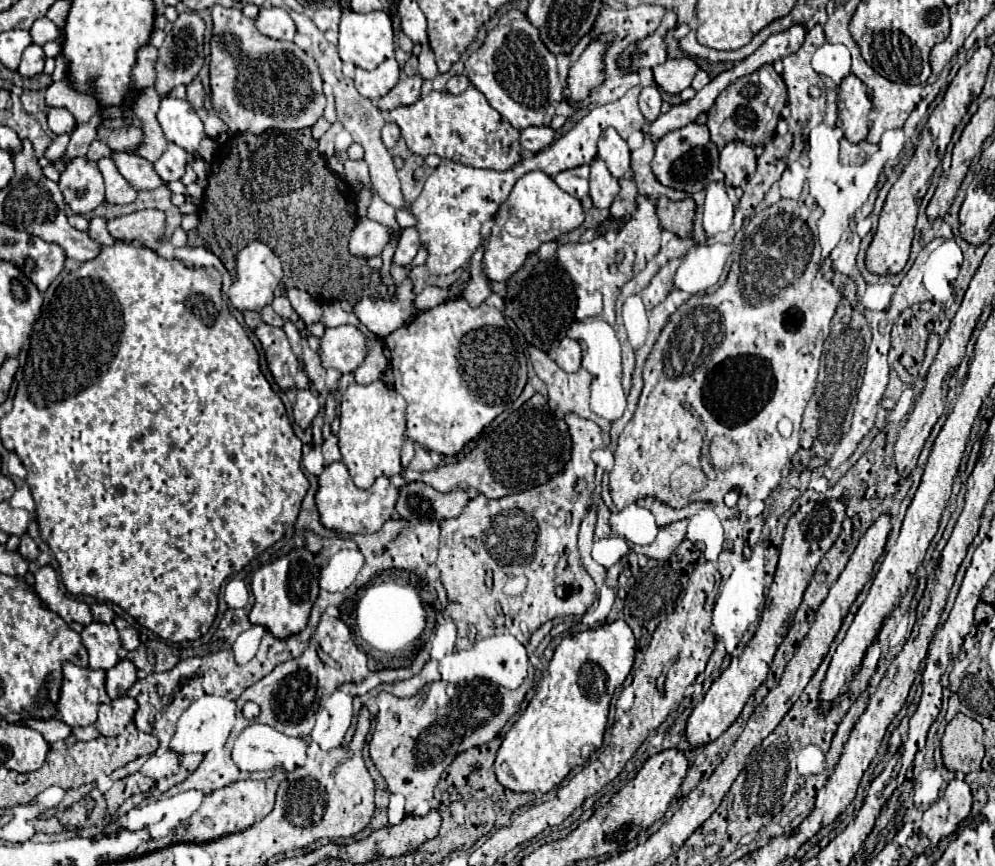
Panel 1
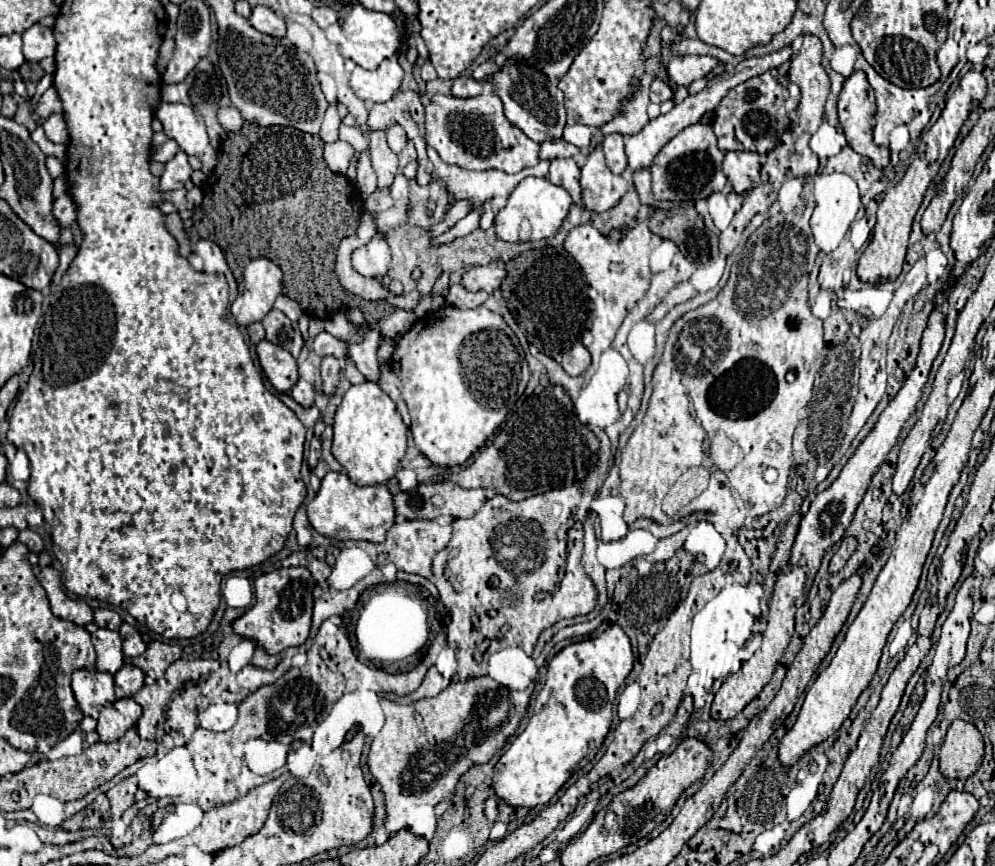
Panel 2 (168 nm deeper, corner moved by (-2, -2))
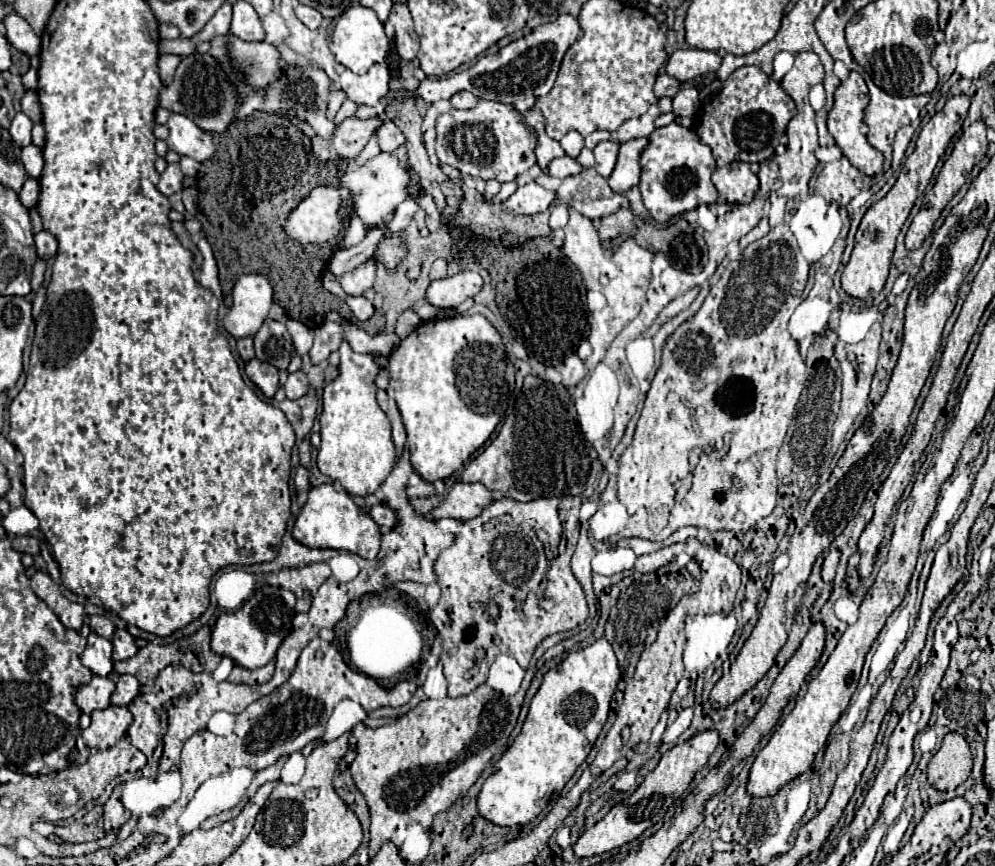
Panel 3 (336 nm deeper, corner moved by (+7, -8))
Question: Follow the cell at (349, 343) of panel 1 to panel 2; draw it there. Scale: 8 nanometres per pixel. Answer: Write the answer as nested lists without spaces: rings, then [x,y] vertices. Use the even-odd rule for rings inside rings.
[[[373,329],[365,331],[365,339],[361,343],[349,345],[349,357],[355,361],[357,369],[365,375],[367,381],[379,381],[379,361],[377,349],[381,345],[381,335]]]

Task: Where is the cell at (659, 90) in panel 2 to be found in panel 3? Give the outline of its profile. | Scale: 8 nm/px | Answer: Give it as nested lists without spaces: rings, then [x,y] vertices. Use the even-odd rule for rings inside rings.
[[[666,73],[658,75],[658,79],[654,83],[654,95],[658,99],[662,99],[662,97],[674,97],[678,91],[680,91],[680,83],[674,77],[668,77]]]

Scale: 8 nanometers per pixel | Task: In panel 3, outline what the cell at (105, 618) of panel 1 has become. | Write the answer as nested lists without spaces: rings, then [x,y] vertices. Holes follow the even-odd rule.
[[[92,615],[92,617],[88,619],[88,625],[90,625],[92,633],[96,633],[96,635],[100,635],[100,637],[112,639],[112,635],[114,635],[114,625],[112,625],[112,621],[106,619],[106,617],[102,617],[102,615]]]

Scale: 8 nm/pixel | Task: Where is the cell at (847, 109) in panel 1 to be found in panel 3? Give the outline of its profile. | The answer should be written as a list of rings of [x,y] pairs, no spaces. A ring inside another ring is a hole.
[[[850,71],[848,79],[840,83],[840,87],[836,89],[834,93],[834,107],[832,111],[828,113],[828,131],[830,135],[834,137],[836,145],[842,149],[844,157],[858,169],[862,171],[864,175],[868,177],[874,177],[882,171],[884,167],[884,155],[880,151],[876,151],[868,141],[866,141],[866,135],[864,135],[864,109],[868,105],[868,87],[864,83],[864,79],[856,73],[856,71]]]

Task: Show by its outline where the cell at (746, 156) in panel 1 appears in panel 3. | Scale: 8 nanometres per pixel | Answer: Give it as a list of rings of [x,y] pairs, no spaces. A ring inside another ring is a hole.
[[[744,161],[718,167],[712,173],[712,183],[718,189],[718,201],[721,203],[750,203],[758,191],[758,177],[750,171],[750,165]]]

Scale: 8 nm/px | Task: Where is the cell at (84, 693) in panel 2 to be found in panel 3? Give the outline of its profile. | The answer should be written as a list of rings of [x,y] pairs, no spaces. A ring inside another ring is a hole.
[[[94,675],[90,683],[76,687],[74,703],[80,707],[82,713],[92,713],[96,709],[110,707],[110,695],[114,691],[114,681],[108,677]]]

